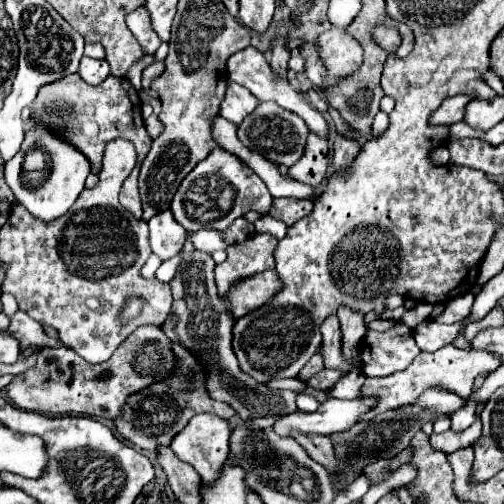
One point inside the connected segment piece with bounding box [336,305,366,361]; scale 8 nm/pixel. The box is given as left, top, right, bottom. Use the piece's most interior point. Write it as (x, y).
(353, 329)

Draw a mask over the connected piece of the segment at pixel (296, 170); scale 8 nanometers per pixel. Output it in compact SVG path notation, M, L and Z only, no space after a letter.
M310 133L304 157L288 169L288 175L292 175L292 179L306 183L310 187L320 187L322 181L328 177L326 175L326 169L330 163L328 153L330 151L328 151L326 139L320 139L318 135Z

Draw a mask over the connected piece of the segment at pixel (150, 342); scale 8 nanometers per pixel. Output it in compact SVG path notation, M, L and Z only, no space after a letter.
M142 325L120 343L108 361L98 365L88 365L74 351L64 347L44 347L38 353L36 365L16 375L12 383L6 385L6 393L16 407L26 411L100 417L112 421L120 415L120 407L124 407L126 397L132 395L132 391L140 391L156 379L164 379L164 375L170 375L172 367L174 355L170 351L170 339L160 327Z

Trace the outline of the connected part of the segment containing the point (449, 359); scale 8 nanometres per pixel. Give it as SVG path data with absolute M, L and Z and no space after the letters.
M454 345L442 347L436 353L422 353L404 371L398 371L388 377L380 377L380 379L372 379L372 377L366 379L362 387L362 395L380 395L380 407L376 407L376 411L372 411L368 419L378 413L386 413L400 405L412 403L412 399L418 399L422 391L426 391L428 387L448 387L448 391L456 391L456 395L460 393L464 397L470 397L474 389L474 379L480 375L490 375L492 371L500 367L500 363L502 359L496 353L476 351L476 349L458 349Z

